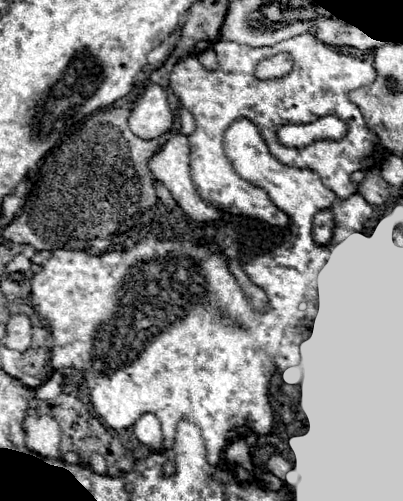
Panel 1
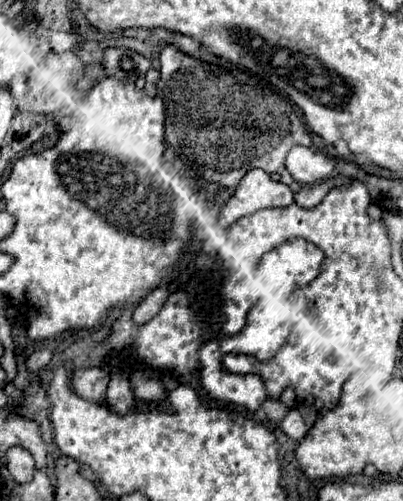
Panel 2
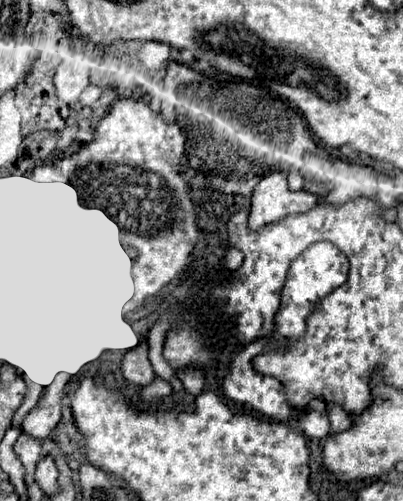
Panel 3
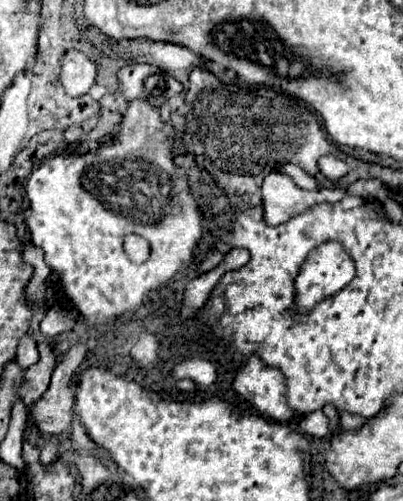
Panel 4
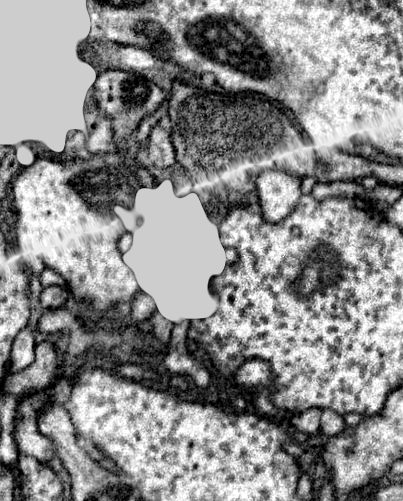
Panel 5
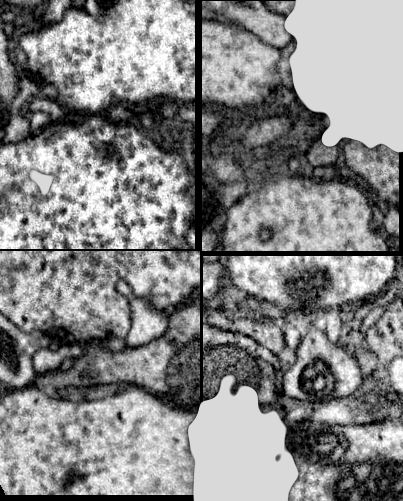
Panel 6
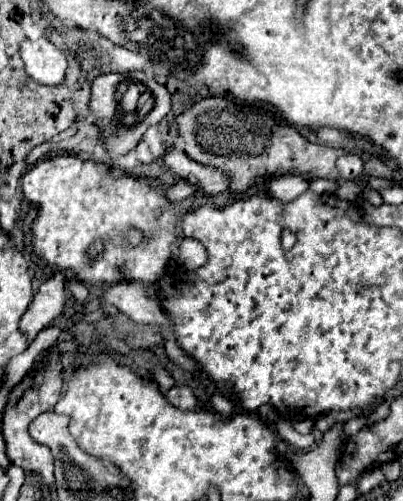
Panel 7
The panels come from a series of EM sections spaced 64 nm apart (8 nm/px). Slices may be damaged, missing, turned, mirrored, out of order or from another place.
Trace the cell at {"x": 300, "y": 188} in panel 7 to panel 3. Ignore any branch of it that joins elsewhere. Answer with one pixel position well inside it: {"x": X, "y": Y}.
{"x": 271, "y": 200}

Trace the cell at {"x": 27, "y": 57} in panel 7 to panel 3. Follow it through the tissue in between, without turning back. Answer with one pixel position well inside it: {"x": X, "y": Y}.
{"x": 70, "y": 80}

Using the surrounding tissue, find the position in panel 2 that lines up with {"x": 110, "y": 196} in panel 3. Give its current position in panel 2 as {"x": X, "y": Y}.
{"x": 98, "y": 185}

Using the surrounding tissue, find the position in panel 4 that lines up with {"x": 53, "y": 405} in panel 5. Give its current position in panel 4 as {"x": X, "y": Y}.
{"x": 59, "y": 403}

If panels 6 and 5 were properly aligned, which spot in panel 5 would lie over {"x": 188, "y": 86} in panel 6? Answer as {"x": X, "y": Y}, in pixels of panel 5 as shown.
{"x": 156, "y": 404}

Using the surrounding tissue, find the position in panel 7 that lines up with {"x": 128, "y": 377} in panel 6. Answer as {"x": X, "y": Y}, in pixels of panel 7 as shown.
{"x": 315, "y": 150}

